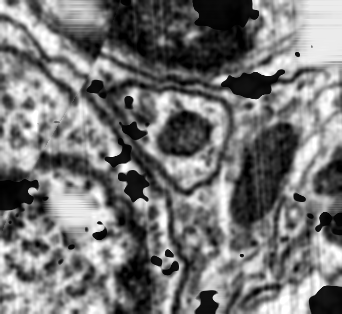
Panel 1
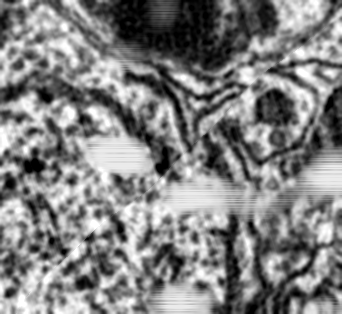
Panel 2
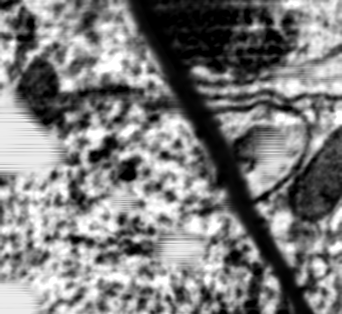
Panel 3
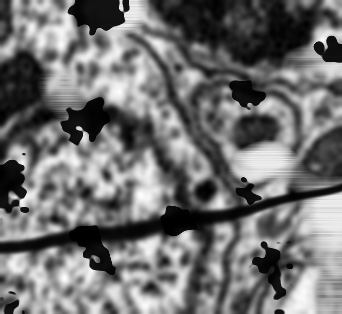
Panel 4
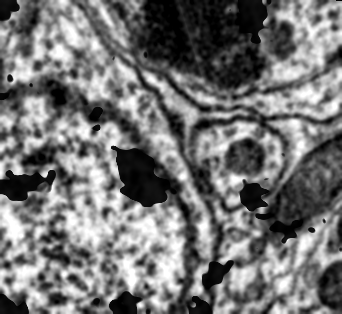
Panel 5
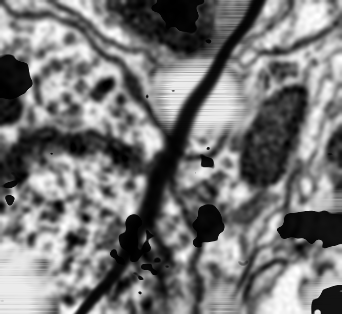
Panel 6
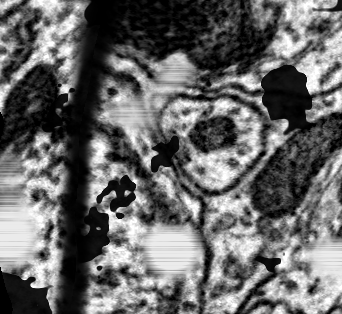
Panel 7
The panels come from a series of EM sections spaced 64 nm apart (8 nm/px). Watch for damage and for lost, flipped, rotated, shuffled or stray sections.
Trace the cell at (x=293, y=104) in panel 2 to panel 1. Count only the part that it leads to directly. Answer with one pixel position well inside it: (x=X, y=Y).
(x=185, y=132)

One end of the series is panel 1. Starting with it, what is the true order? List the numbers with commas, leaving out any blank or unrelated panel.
1, 6, 4, 7, 3, 5, 2

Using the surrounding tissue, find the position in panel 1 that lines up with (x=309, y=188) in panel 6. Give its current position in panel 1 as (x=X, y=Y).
(x=301, y=218)

